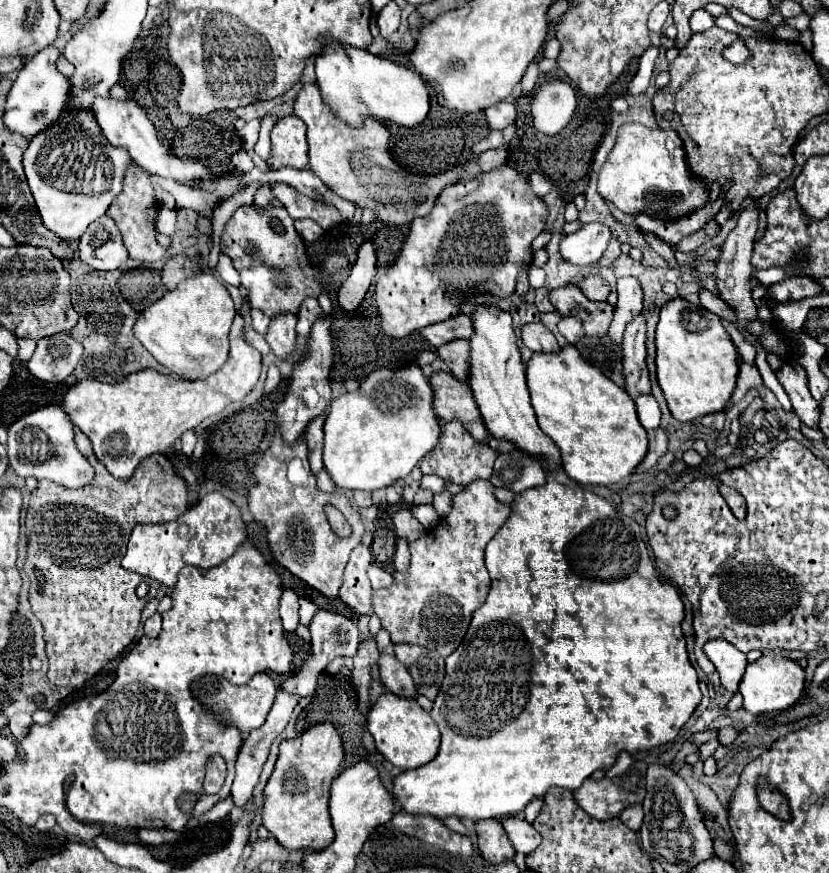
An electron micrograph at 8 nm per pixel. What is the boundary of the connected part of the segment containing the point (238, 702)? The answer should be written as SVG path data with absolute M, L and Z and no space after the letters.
M257 673L245 685L233 685L219 677L203 677L193 683L193 695L199 697L199 701L215 713L215 717L221 717L225 723L237 725L243 733L243 739L247 739L251 729L257 729L265 721L269 709L273 707L275 693L277 693L277 687L267 673Z

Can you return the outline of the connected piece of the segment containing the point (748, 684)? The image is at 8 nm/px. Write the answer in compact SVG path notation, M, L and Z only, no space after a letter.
M765 653L755 663L749 663L739 681L743 709L753 715L781 711L781 709L791 707L803 695L803 689L805 689L805 673L803 673L801 665L787 657L775 655L775 653Z

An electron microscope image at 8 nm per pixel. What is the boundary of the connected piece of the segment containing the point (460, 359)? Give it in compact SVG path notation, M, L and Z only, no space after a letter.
M451 341L449 345L441 345L437 353L459 381L469 381L469 341Z

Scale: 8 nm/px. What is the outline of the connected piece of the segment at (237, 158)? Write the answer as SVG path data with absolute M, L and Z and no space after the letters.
M244 149L234 153L231 160L235 168L241 172L248 172L254 168L253 161Z

